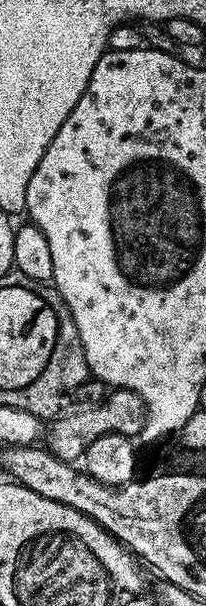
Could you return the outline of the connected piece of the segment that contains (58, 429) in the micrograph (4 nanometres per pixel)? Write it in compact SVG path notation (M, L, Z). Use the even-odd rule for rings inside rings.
M113 389L95 406L85 406L55 419L51 423L52 431L49 434L47 431L46 446L63 462L75 463L83 459L86 448L90 448L90 444L94 444L94 440L98 440L100 436L124 434L128 438L135 439L143 435L147 415L144 402L137 394L129 390Z

